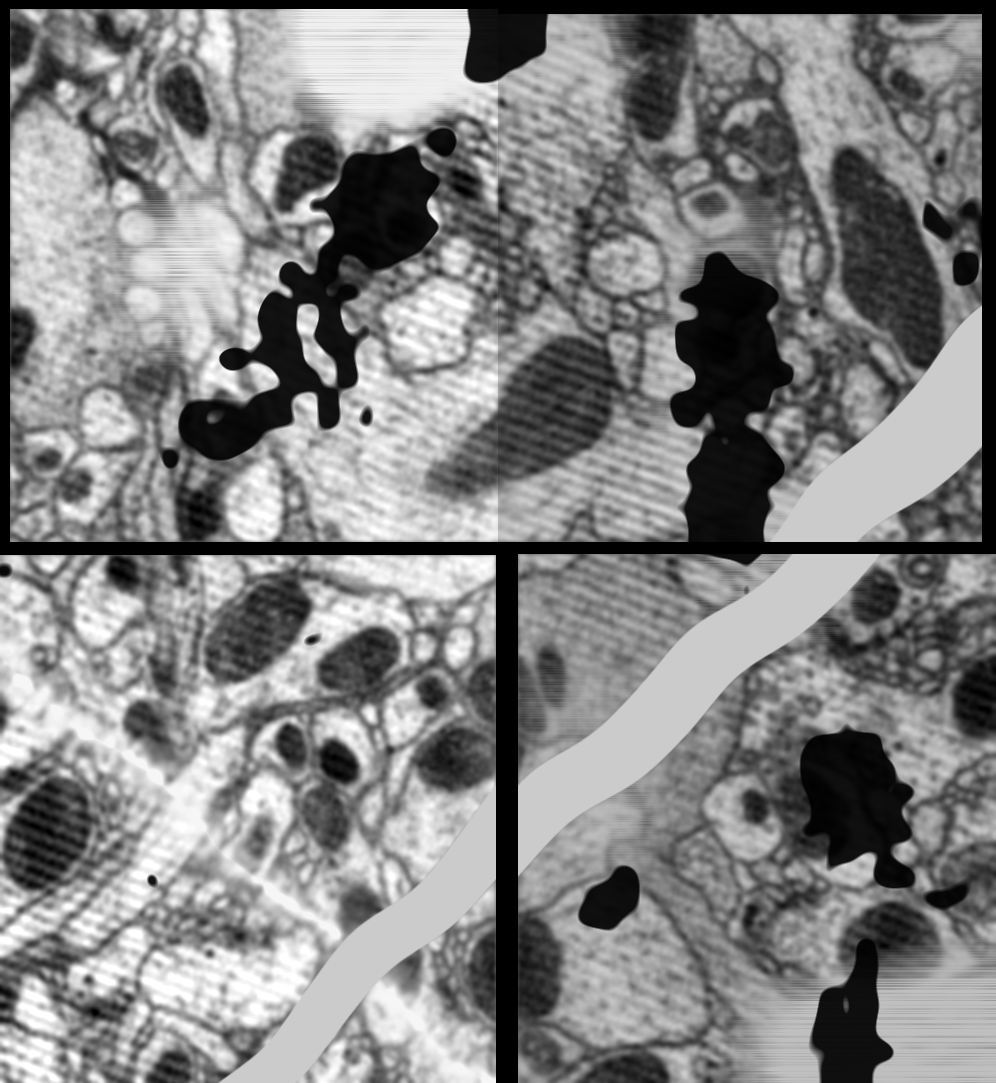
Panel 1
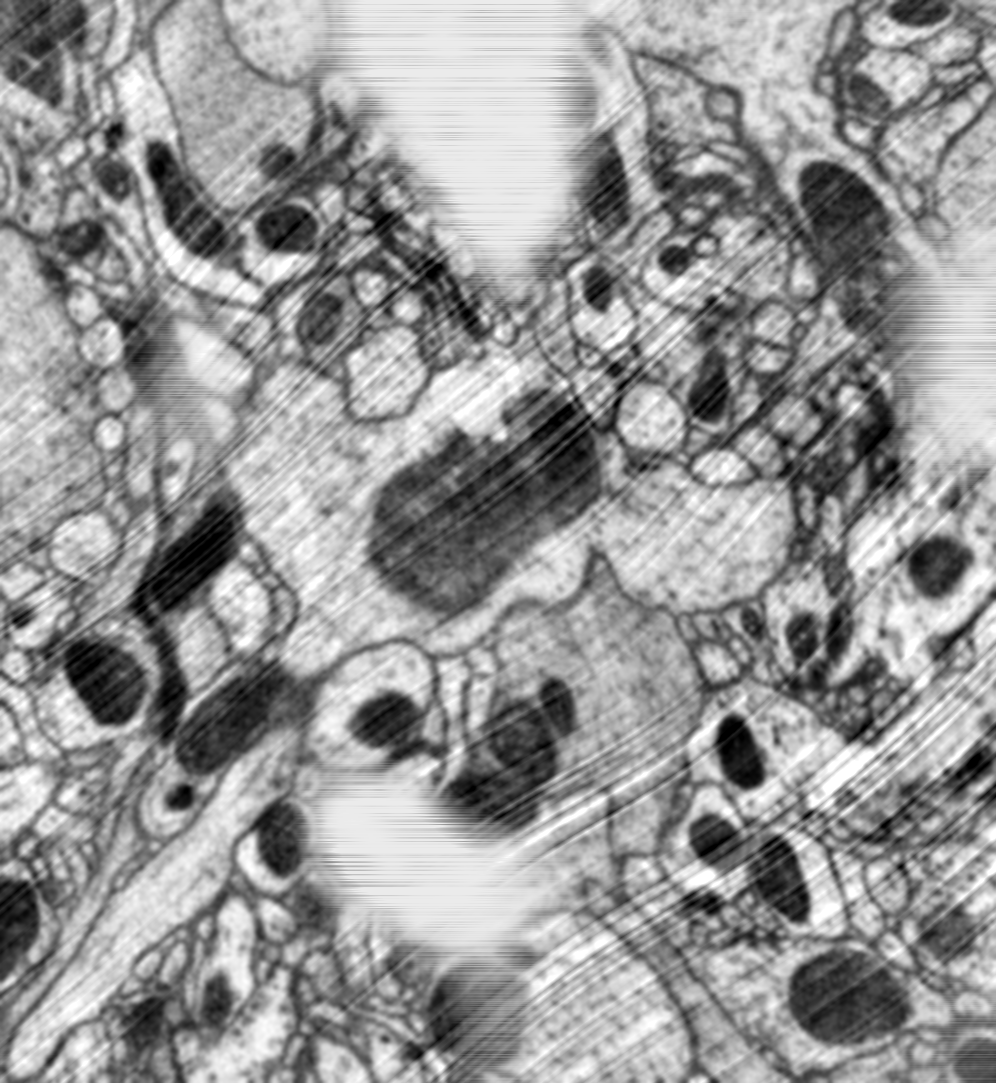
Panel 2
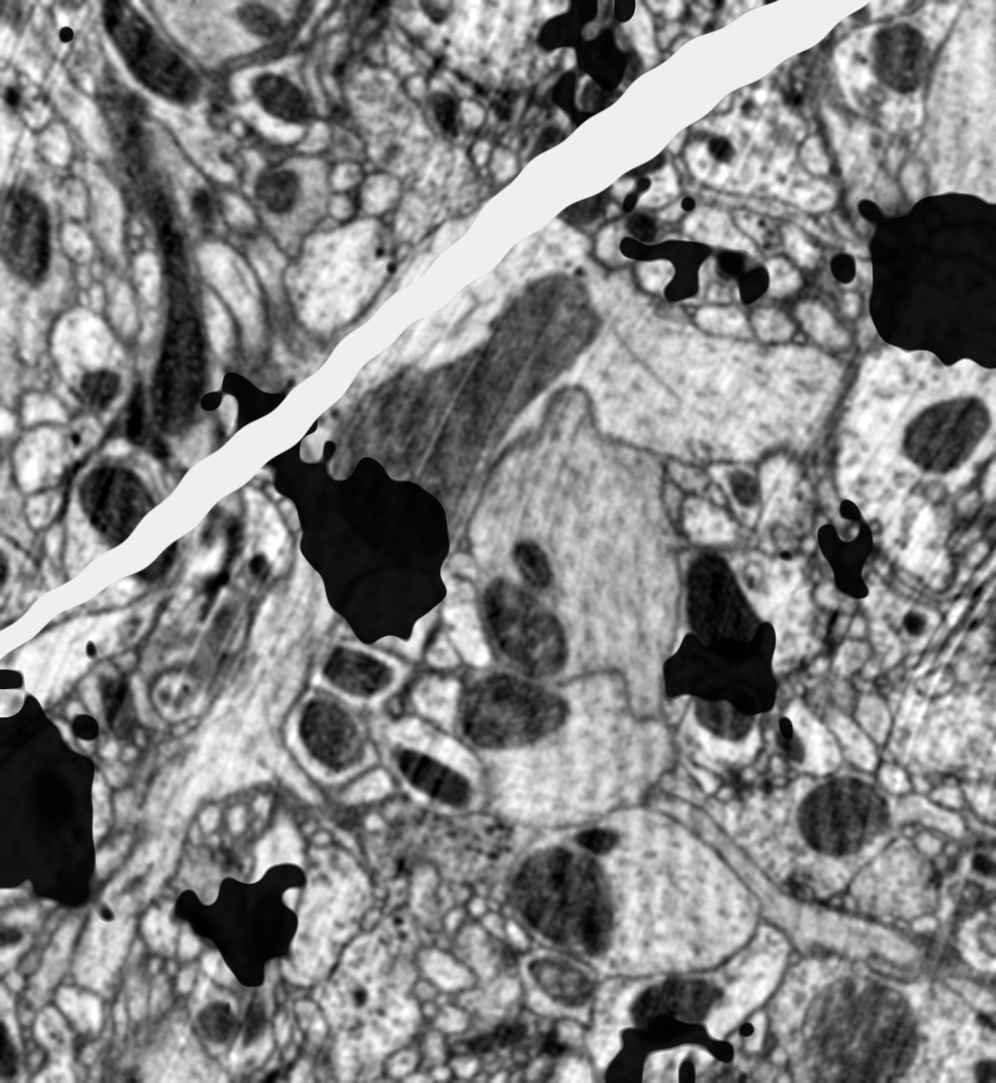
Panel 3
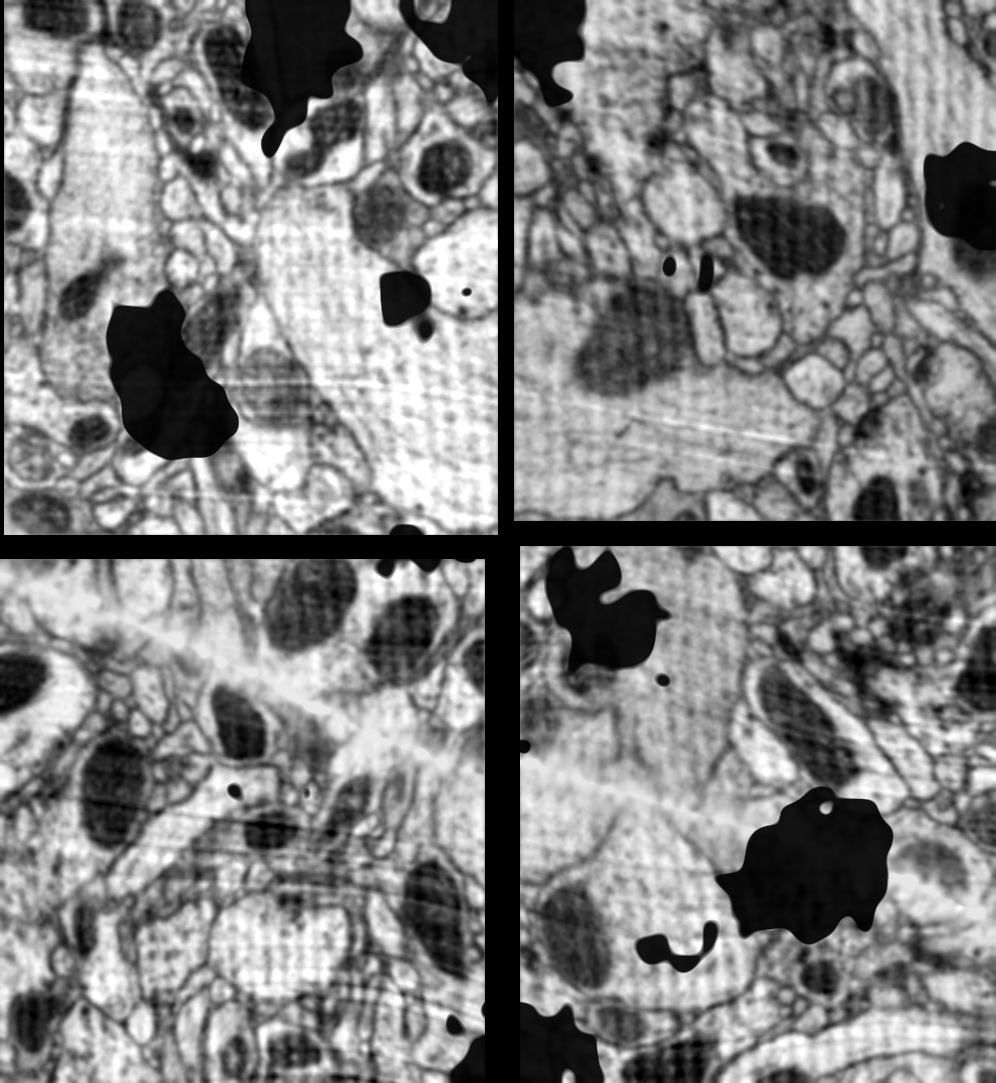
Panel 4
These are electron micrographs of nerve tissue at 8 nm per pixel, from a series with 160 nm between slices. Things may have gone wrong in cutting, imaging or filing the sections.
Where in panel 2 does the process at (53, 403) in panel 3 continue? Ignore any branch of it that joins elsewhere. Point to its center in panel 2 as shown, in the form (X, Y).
(19, 580)

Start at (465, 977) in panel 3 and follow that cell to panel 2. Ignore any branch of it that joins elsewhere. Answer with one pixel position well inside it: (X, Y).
(340, 1069)

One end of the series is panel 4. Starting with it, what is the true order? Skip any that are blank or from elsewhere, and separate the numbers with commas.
4, 1, 2, 3

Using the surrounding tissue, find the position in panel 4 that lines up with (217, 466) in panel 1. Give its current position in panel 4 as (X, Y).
(251, 422)

